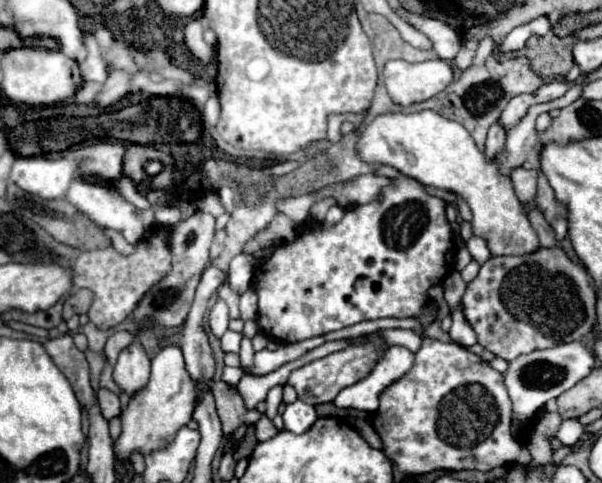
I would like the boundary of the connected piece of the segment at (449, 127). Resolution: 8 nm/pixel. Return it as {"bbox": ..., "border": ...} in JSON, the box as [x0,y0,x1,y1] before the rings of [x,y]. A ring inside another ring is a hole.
{"bbox":[356,110,540,256],"border":[[[432,110],[416,114],[384,114],[376,116],[364,128],[356,150],[366,162],[394,166],[422,184],[432,184],[464,198],[472,210],[472,232],[486,240],[492,256],[524,256],[540,248],[538,234],[514,192],[510,176],[502,172],[496,158],[486,158],[462,124]]]}

